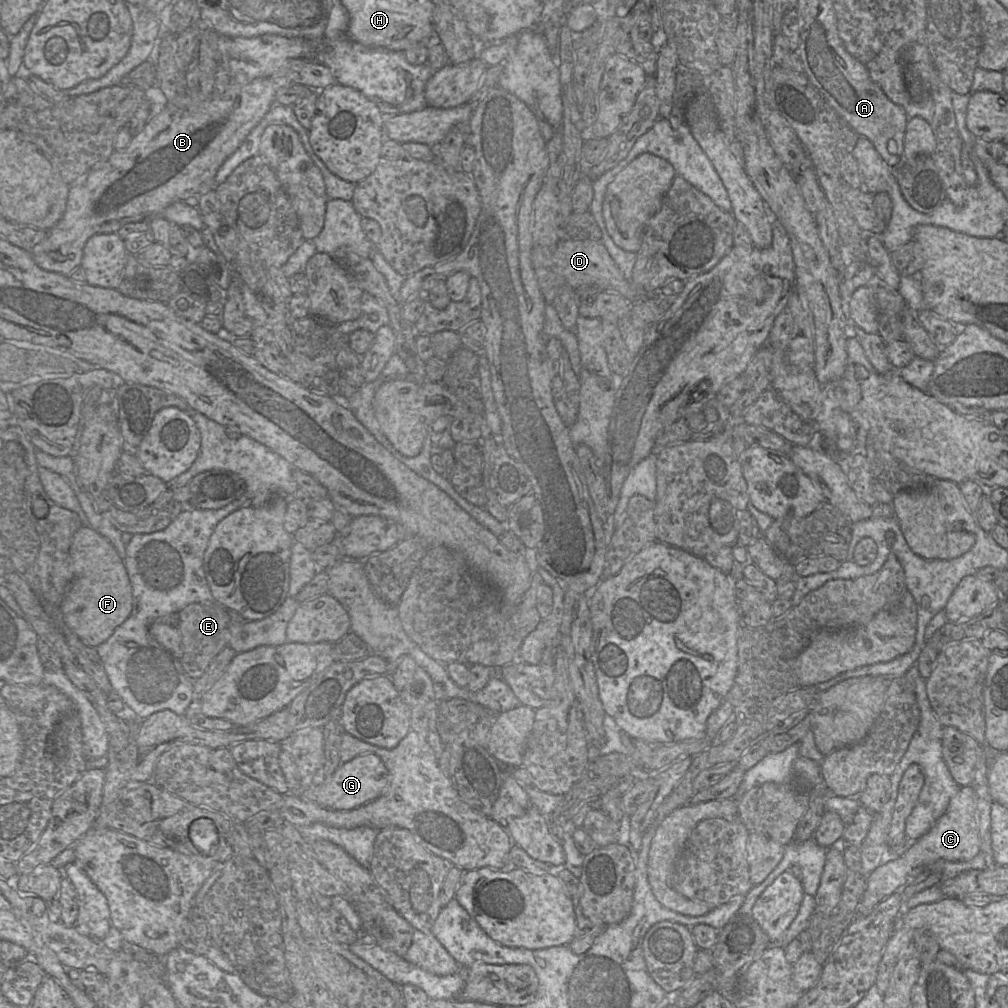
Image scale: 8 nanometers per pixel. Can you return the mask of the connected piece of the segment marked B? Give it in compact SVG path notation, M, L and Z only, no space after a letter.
M293 60L286 63L280 73L273 77L257 78L248 83L238 83L232 81L226 91L221 96L210 96L206 100L194 100L188 93L184 97L177 97L168 103L159 113L153 114L144 128L138 133L134 134L129 145L121 150L114 150L107 160L91 169L78 183L69 185L69 194L66 203L66 209L62 218L57 224L47 231L46 237L38 243L30 252L32 259L43 270L56 272L65 276L69 276L70 273L81 265L83 257L83 249L90 237L96 234L111 234L117 233L118 230L128 223L136 222L149 222L152 218L161 217L163 210L170 204L176 201L184 201L191 196L200 197L211 190L215 190L215 176L224 161L230 157L242 144L252 129L263 119L268 111L276 104L276 93L280 88L292 85L300 84L311 88L312 90L323 90L335 83L335 77L331 73L330 69L323 64L320 64L314 60Z

